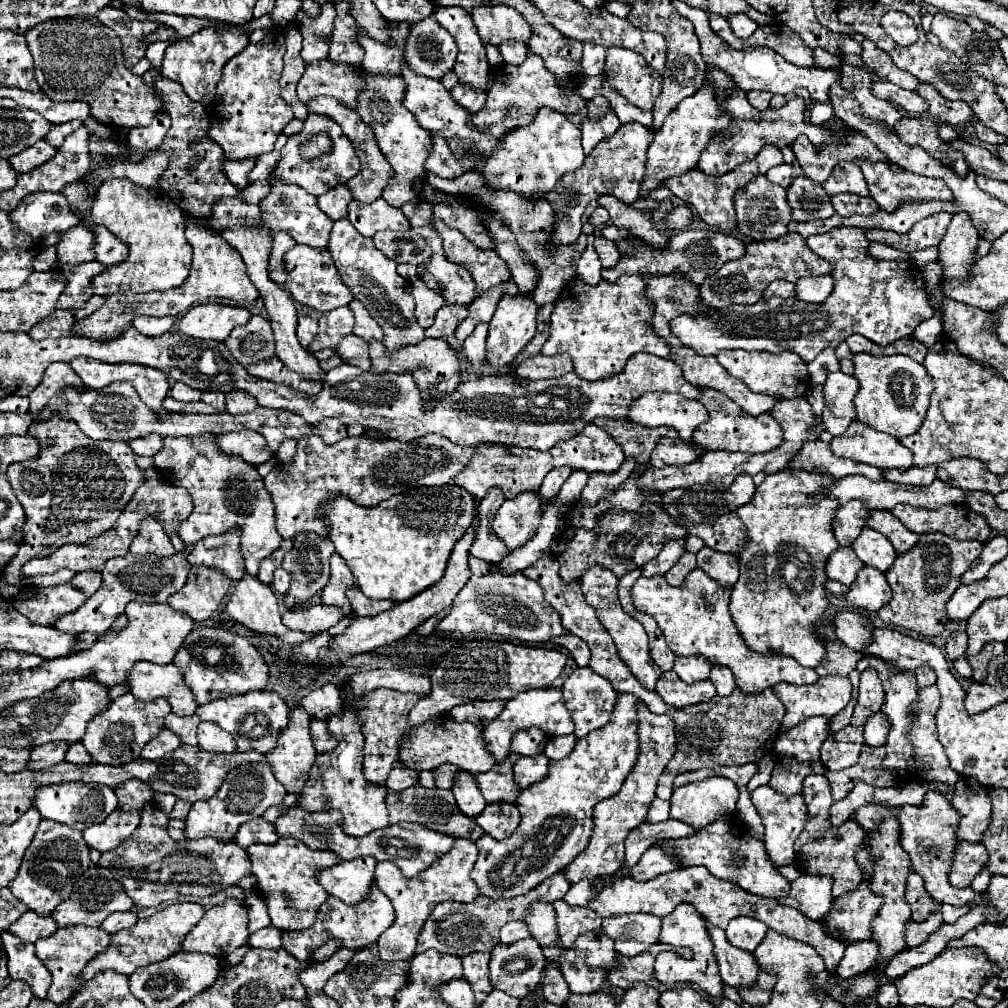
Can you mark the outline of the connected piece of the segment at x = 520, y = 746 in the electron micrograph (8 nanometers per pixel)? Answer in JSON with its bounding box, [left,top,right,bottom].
[511,728,547,756]

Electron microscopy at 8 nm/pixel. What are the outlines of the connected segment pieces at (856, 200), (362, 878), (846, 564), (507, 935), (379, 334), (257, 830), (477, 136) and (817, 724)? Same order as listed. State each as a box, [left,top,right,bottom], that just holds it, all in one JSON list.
[[831,194,879,216],[319,856,373,904],[825,548,865,584],[501,922,531,944],[351,300,383,340],[235,816,279,848],[401,62,585,202],[775,716,829,762]]

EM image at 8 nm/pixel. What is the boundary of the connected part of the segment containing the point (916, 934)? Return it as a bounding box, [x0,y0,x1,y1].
[905,912,943,948]

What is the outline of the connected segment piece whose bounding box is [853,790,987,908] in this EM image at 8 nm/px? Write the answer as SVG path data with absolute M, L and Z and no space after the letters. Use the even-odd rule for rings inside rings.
M929 790L919 806L911 806L911 804L887 806L887 804L879 804L879 802L865 804L855 810L853 820L867 832L867 836L871 836L871 832L875 832L887 816L893 816L899 820L899 842L901 842L903 850L909 854L913 870L919 876L923 876L925 888L935 900L939 900L943 904L951 904L951 906L969 904L971 908L979 906L979 904L983 904L983 900L987 900L985 898L987 892L975 892L973 888L961 890L961 888L951 886L947 880L947 864L951 864L951 848L955 848L955 844L957 844L955 824L959 820L957 812L951 808L951 802L947 800L947 796L939 796L939 792Z

